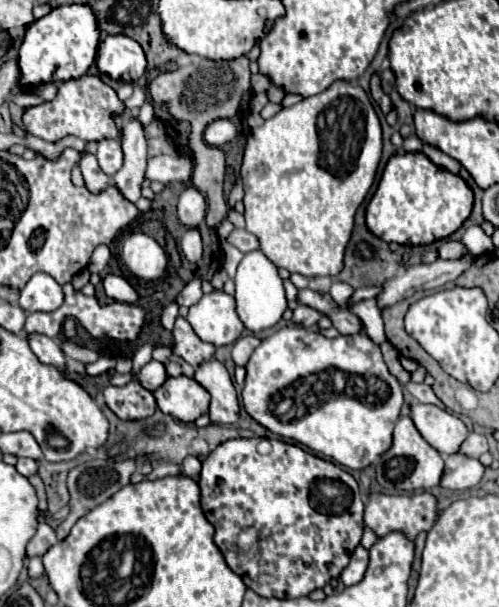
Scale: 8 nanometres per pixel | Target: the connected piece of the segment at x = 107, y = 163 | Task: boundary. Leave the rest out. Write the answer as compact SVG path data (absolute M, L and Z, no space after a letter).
M102 139L98 143L98 163L106 175L114 175L122 169L122 147L116 139Z

